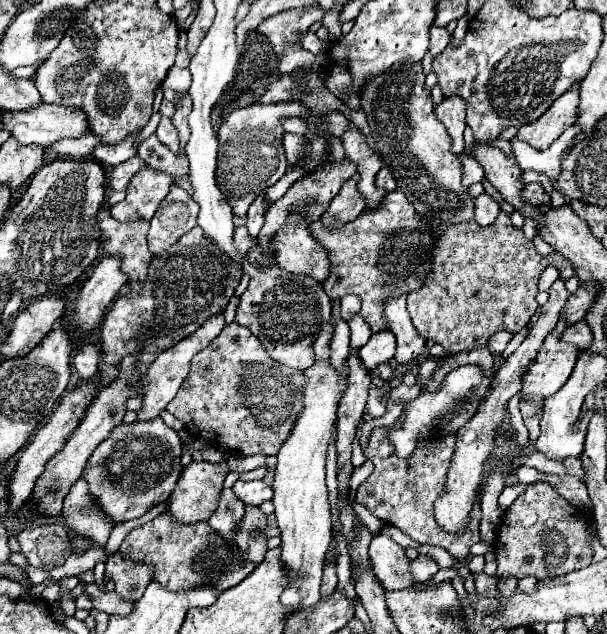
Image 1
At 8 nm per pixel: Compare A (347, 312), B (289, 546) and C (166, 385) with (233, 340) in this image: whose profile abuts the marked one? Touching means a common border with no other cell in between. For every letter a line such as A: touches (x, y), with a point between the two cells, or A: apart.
A: apart
B: touches (299, 412)
C: touches (190, 364)

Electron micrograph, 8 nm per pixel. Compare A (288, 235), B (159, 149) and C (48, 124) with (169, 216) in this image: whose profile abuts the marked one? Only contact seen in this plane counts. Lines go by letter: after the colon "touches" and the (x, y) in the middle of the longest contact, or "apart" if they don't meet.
A: apart
B: touches (183, 189)
C: apart

